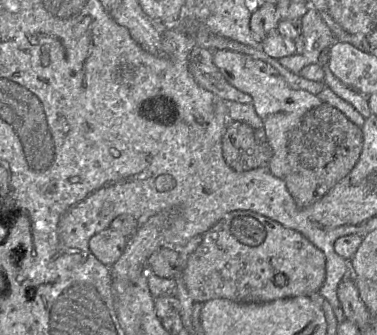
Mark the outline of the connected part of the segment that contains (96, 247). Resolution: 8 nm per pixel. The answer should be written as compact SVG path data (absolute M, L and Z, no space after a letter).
M110 227L92 236L89 241L91 252L109 267L120 258L127 244L128 237Z

